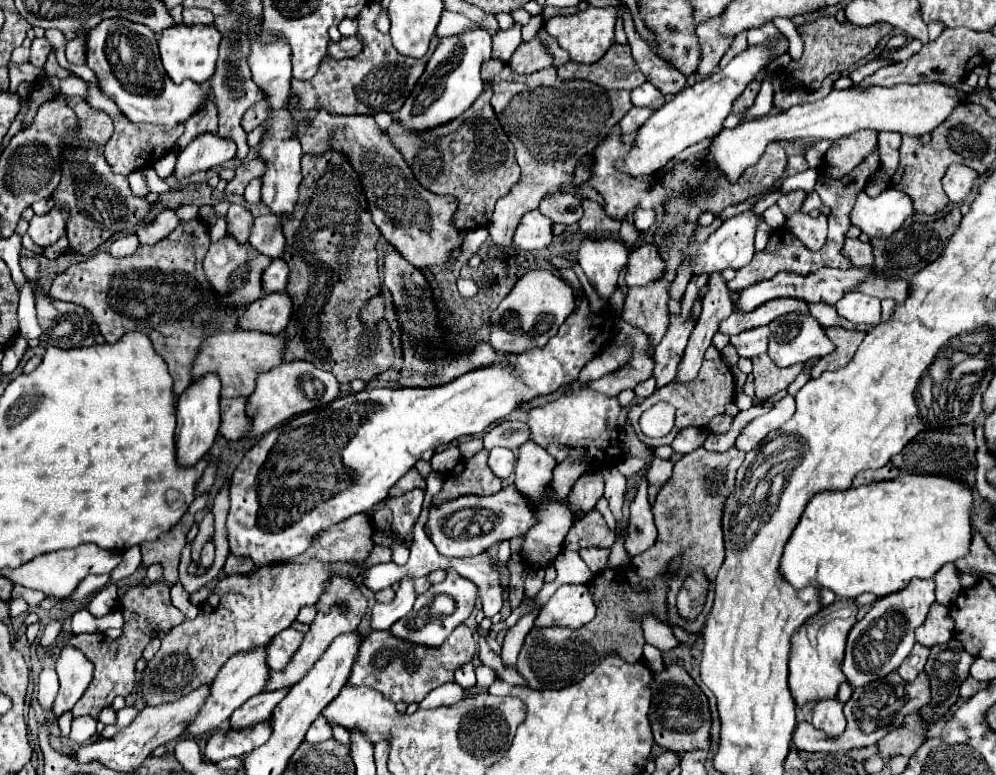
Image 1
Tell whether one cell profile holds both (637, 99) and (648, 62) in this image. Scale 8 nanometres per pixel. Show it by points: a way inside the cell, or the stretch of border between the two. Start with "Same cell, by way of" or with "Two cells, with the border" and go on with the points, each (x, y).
Two cells, with the border (647, 82), (653, 83), (668, 98)

